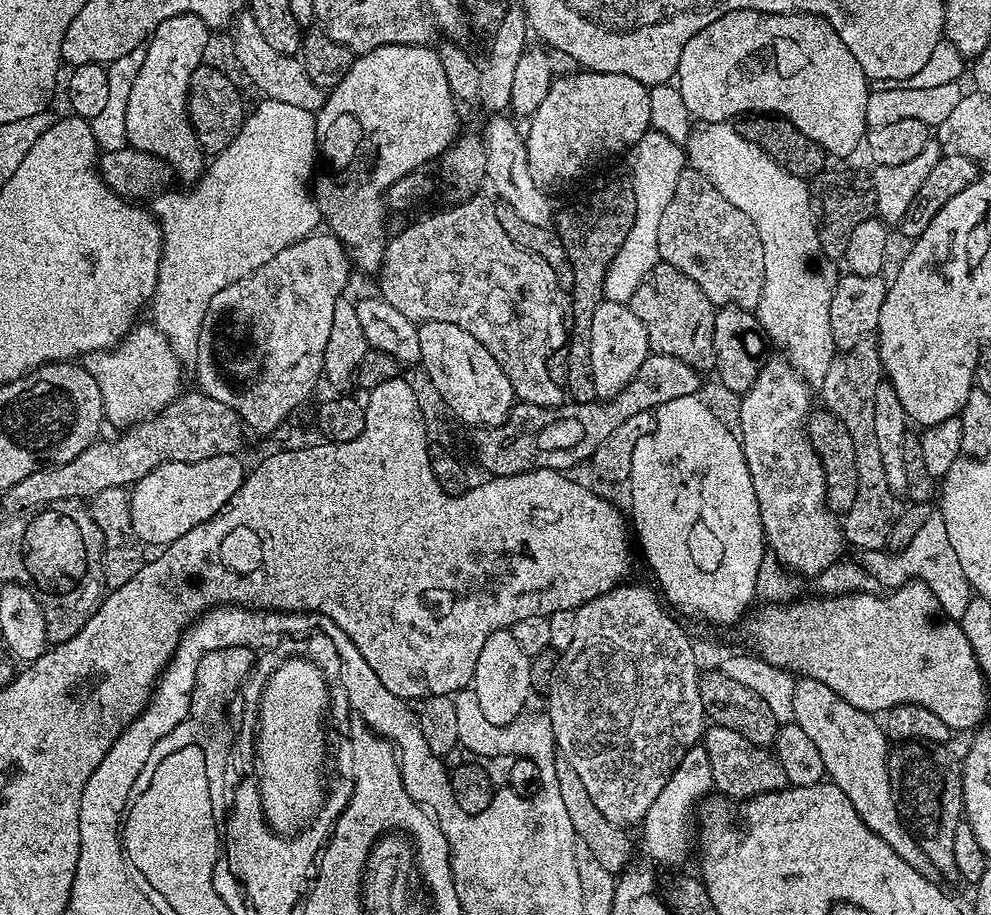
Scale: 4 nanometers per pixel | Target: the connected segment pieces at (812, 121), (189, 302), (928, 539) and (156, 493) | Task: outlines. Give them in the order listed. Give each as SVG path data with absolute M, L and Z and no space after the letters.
M738 10L722 14L722 18L698 30L698 34L682 46L682 58L675 77L682 101L687 104L691 119L696 122L723 124L758 112L783 116L798 126L806 138L818 142L829 157L850 155L856 148L856 136L863 137L866 132L870 81L862 66L858 66L858 58L846 50L846 42L838 38L836 31L821 16L811 16L808 12L770 14Z
M267 98L261 99L261 101L261 104L253 112L251 109L245 115L244 124L234 138L234 142L230 142L230 146L226 146L226 150L217 152L211 157L210 163L205 167L200 179L195 181L194 186L189 187L192 189L188 193L169 191L167 194L161 195L158 200L158 203L160 203L158 219L164 245L162 246L162 256L158 266L156 293L154 293L150 301L150 309L152 308L153 316L151 316L151 319L154 321L156 329L167 338L169 348L172 349L177 357L184 356L187 352L188 355L195 353L198 346L198 338L200 337L202 318L206 318L206 310L208 309L210 298L214 298L214 294L218 294L218 290L226 290L226 286L230 286L243 276L248 276L258 266L266 266L266 262L270 262L270 258L274 258L274 254L282 254L282 250L286 250L286 246L313 235L319 229L316 227L321 227L322 224L320 207L310 195L309 189L308 192L304 189L304 179L311 174L312 163L318 160L316 117L313 113L302 110L299 106L290 106L286 102L278 102Z
M934 512L926 518L925 525L918 529L903 550L887 552L885 549L866 551L860 556L861 567L864 567L874 578L888 590L895 590L909 579L922 581L938 599L944 615L949 619L959 620L966 612L966 606L972 599L972 591L968 579L959 565L958 554L947 537L946 522L942 515Z
M239 455L215 456L202 462L168 462L159 464L130 488L130 522L141 545L166 546L186 530L194 530L234 498L238 486L242 486L246 467Z

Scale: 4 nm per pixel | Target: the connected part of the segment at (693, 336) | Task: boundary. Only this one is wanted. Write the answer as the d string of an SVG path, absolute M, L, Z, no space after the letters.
M663 262L657 263L648 275L634 290L630 307L633 314L646 326L648 346L653 353L678 358L686 362L696 372L711 373L716 367L714 354L714 318L716 308L702 294L694 278L686 278L682 270Z

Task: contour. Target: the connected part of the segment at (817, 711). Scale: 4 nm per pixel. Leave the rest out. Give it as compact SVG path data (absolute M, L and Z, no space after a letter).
M800 678L795 681L792 690L792 720L813 740L818 754L822 754L824 771L827 779L850 798L854 810L858 810L858 818L866 822L874 834L902 862L910 862L918 874L932 878L936 876L934 866L922 854L922 850L910 833L908 827L900 821L900 810L896 806L896 799L892 796L890 774L888 773L888 754L890 741L877 717L871 712L863 712L850 702L838 698L830 686L822 686L822 682Z

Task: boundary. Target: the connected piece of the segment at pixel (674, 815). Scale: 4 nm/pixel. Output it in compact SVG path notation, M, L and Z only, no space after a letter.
M697 746L689 750L682 762L672 772L672 777L662 786L662 794L654 798L654 806L644 815L642 831L644 831L644 852L652 860L657 860L660 864L680 864L688 856L688 843L694 840L694 809L713 791L712 767L710 758L702 746Z

